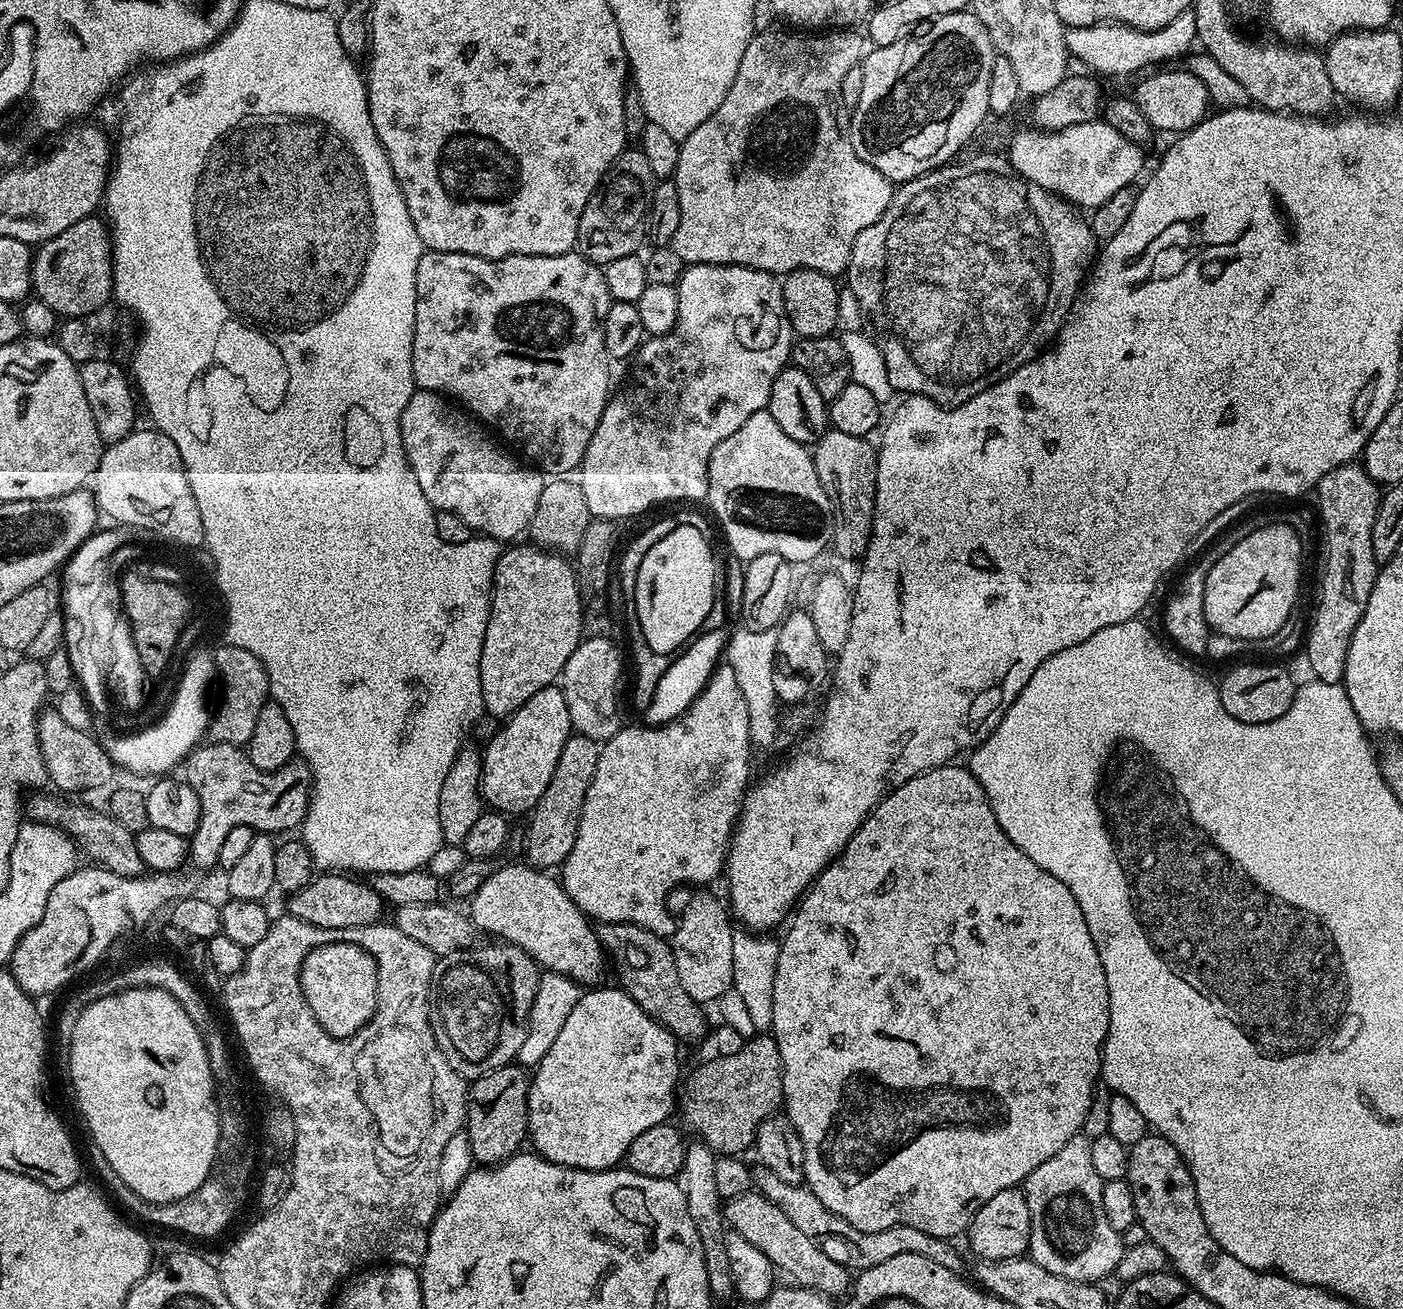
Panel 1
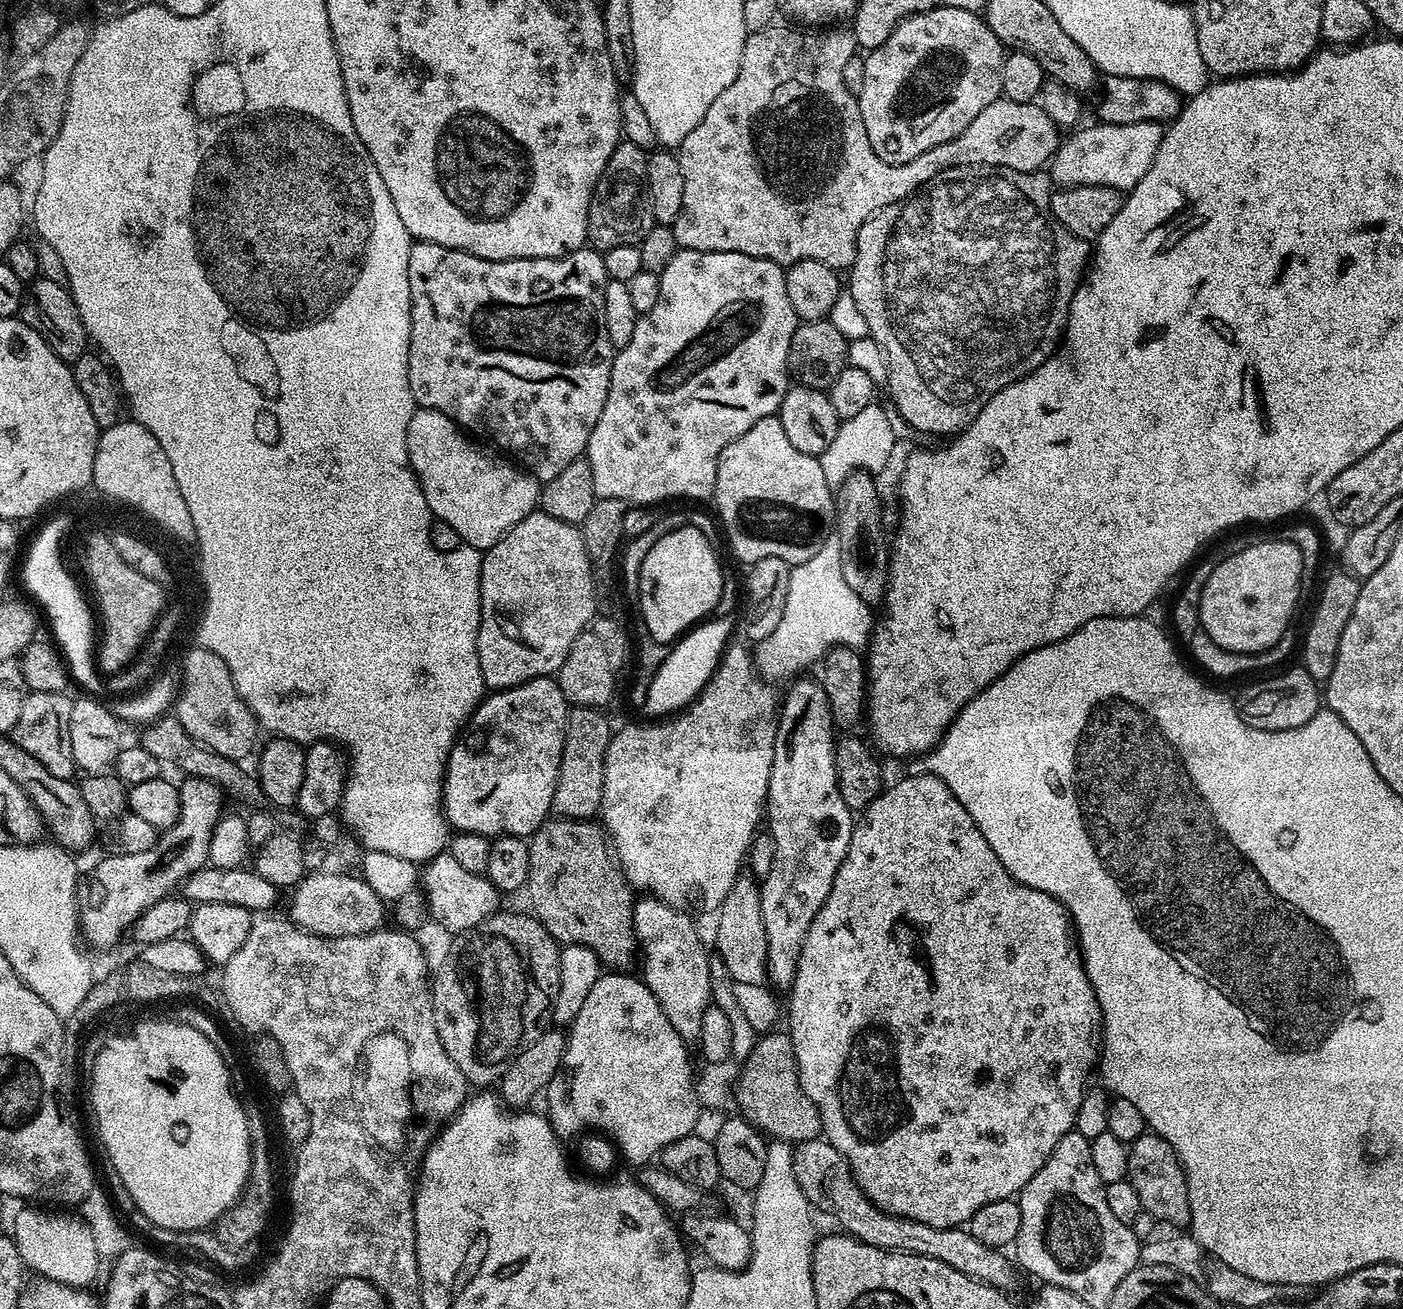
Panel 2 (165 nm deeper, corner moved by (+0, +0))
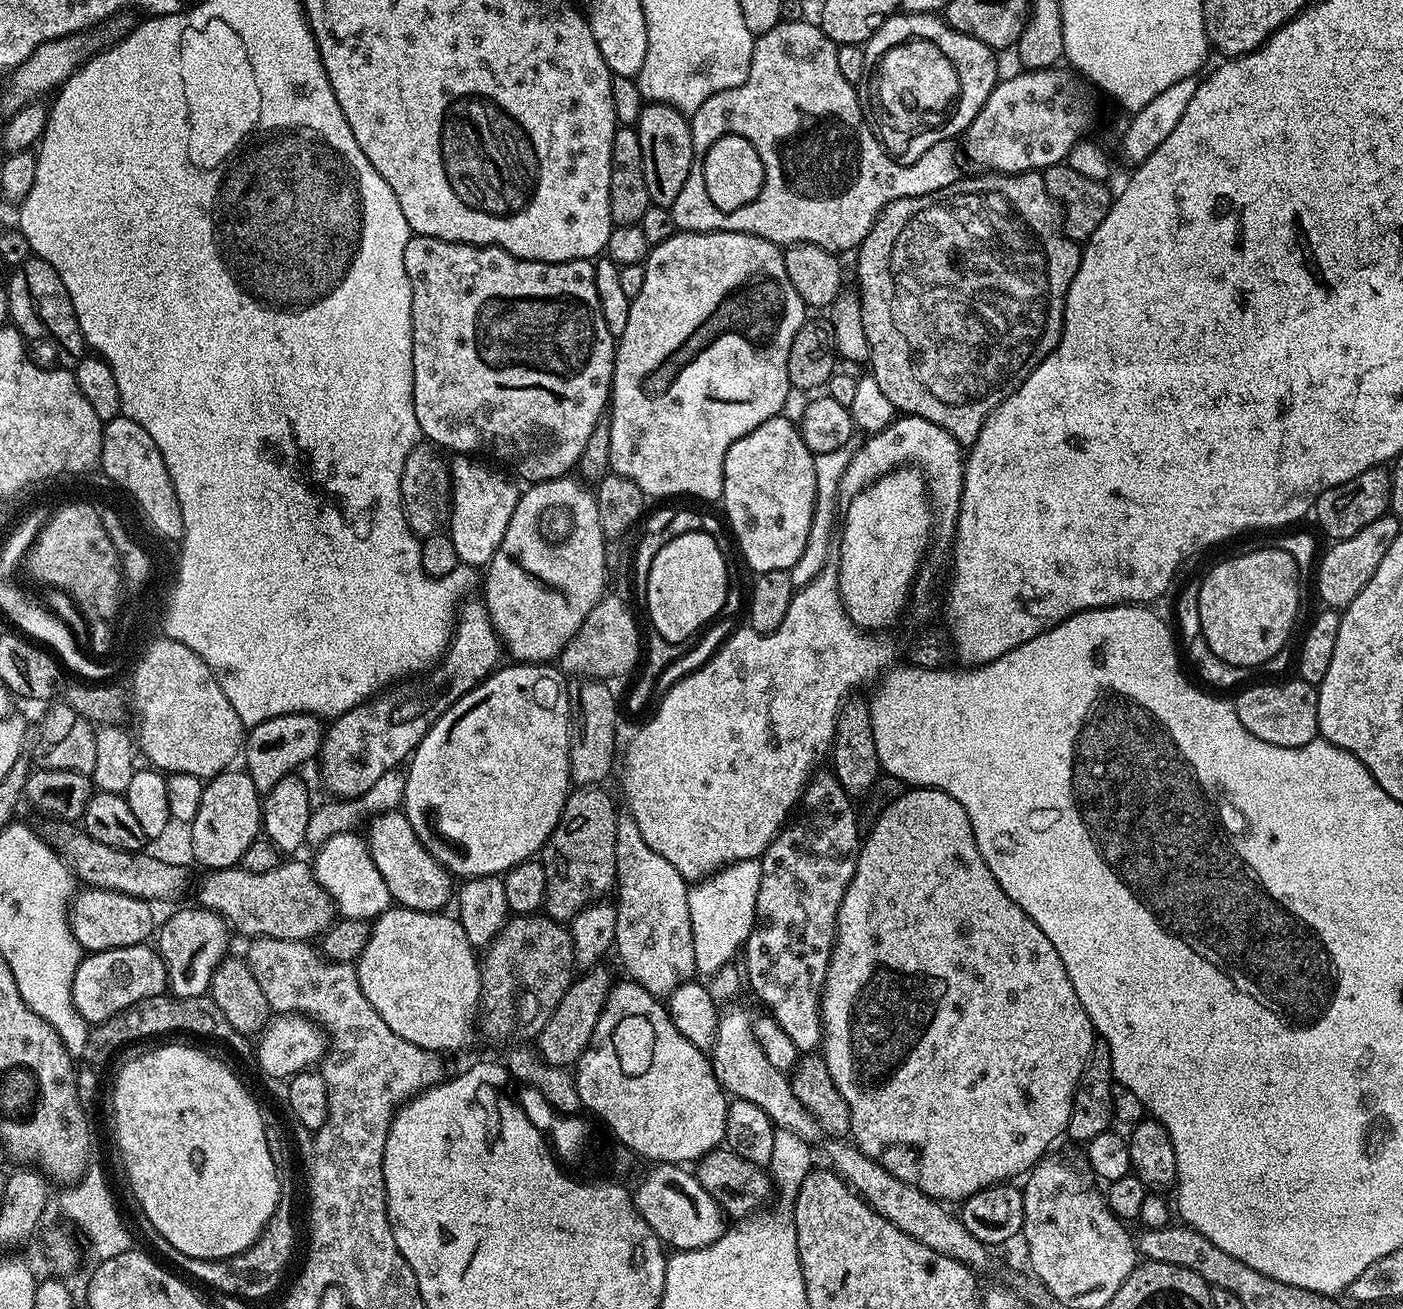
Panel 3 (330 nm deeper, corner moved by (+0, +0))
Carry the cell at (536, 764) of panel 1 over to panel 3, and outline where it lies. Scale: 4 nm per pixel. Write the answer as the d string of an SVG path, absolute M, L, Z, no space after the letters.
M512 662L509 665L509 668L504 668L505 666L497 667L465 696L458 698L458 702L451 704L424 735L422 742L416 747L415 752L412 753L406 764L403 814L410 822L414 834L418 834L418 838L424 843L424 849L456 878L503 874L515 864L533 859L550 838L550 834L562 814L564 804L568 801L570 791L568 774L569 681L559 667L548 662L543 664Z

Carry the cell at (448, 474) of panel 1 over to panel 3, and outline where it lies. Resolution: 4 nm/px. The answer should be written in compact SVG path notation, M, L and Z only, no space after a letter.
M468 454L453 455L450 460L452 507L446 528L464 566L486 566L492 561L492 555L502 542L502 534L506 534L506 526L510 526L514 506L518 506L522 491L521 485L511 475L503 476L487 468L483 462L483 459Z

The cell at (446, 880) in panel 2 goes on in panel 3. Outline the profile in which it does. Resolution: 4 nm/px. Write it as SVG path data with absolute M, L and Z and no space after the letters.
M403 811L383 812L371 821L372 829L366 832L368 849L374 858L374 866L378 866L378 874L382 874L382 882L386 882L386 890L390 890L393 901L399 907L418 910L419 912L439 912L447 909L448 899L453 899L453 877L448 869L441 866L426 849L424 843L414 834L410 822Z

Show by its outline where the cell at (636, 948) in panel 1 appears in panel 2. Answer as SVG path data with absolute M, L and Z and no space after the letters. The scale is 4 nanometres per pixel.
M549 818L544 825L533 832L528 840L530 850L530 874L526 885L528 900L532 903L531 915L540 921L540 925L563 946L577 944L594 950L601 965L612 970L628 970L638 960L636 931L632 925L632 906L634 892L610 847L608 833L595 819L566 820Z

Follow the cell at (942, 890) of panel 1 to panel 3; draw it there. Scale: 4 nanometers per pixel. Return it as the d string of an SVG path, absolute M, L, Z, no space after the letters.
M912 786L904 791L908 792L902 793L893 804L886 805L881 810L880 817L873 822L872 829L869 832L867 829L860 846L854 878L850 882L850 886L842 898L842 906L838 910L836 941L832 943L832 957L826 970L824 990L820 994L822 1055L826 1062L826 1070L830 1070L830 1078L834 1080L834 1086L838 1086L838 1094L842 1094L842 1098L846 1098L846 1106L850 1106L850 1126L852 1127L850 1136L851 1139L856 1139L855 1147L874 1162L880 1163L894 1178L916 1187L933 1199L939 1202L949 1202L948 1200L963 1202L969 1200L974 1194L978 1194L978 1190L989 1188L995 1184L1015 1181L1017 1179L1015 1176L1021 1175L1020 1177L1023 1177L1031 1172L1037 1162L1045 1159L1047 1152L1044 1151L1059 1136L1063 1137L1067 1133L1076 1087L1082 1078L1082 1070L1088 1064L1089 1058L1092 1057L1092 1046L1096 1043L1098 1037L1086 1010L1082 1006L1082 1002L1078 1002L1078 994L1074 994L1074 986L1066 974L1066 966L1062 966L1062 958L1058 958L1058 950L1054 950L1050 938L1046 938L1046 934L1042 934L1040 927L1008 897L1006 890L1002 890L1002 886L998 886L994 874L990 874L990 866L986 866L986 862L982 858L982 850L978 850L976 835L970 826L970 818L964 807L954 798L950 798L950 794L946 794L937 788Z

